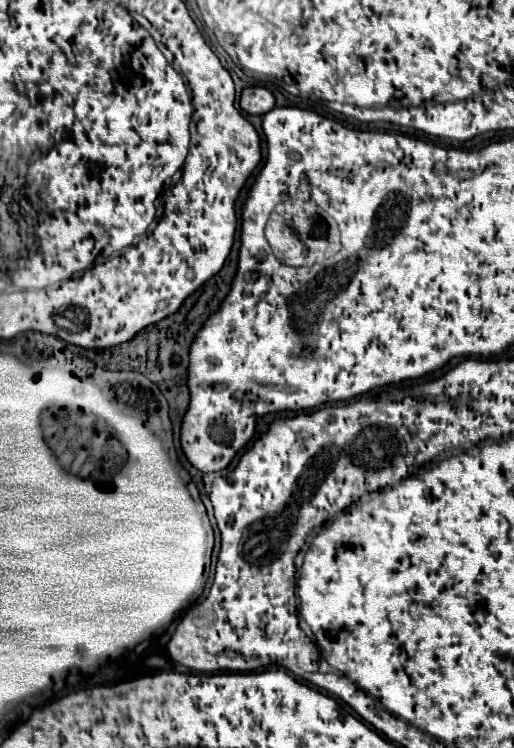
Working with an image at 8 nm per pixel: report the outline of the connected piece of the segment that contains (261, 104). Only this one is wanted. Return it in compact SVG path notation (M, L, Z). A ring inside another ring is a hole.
M261 86L245 88L241 92L239 106L247 114L267 114L269 110L275 108L275 98L267 88L261 88Z

